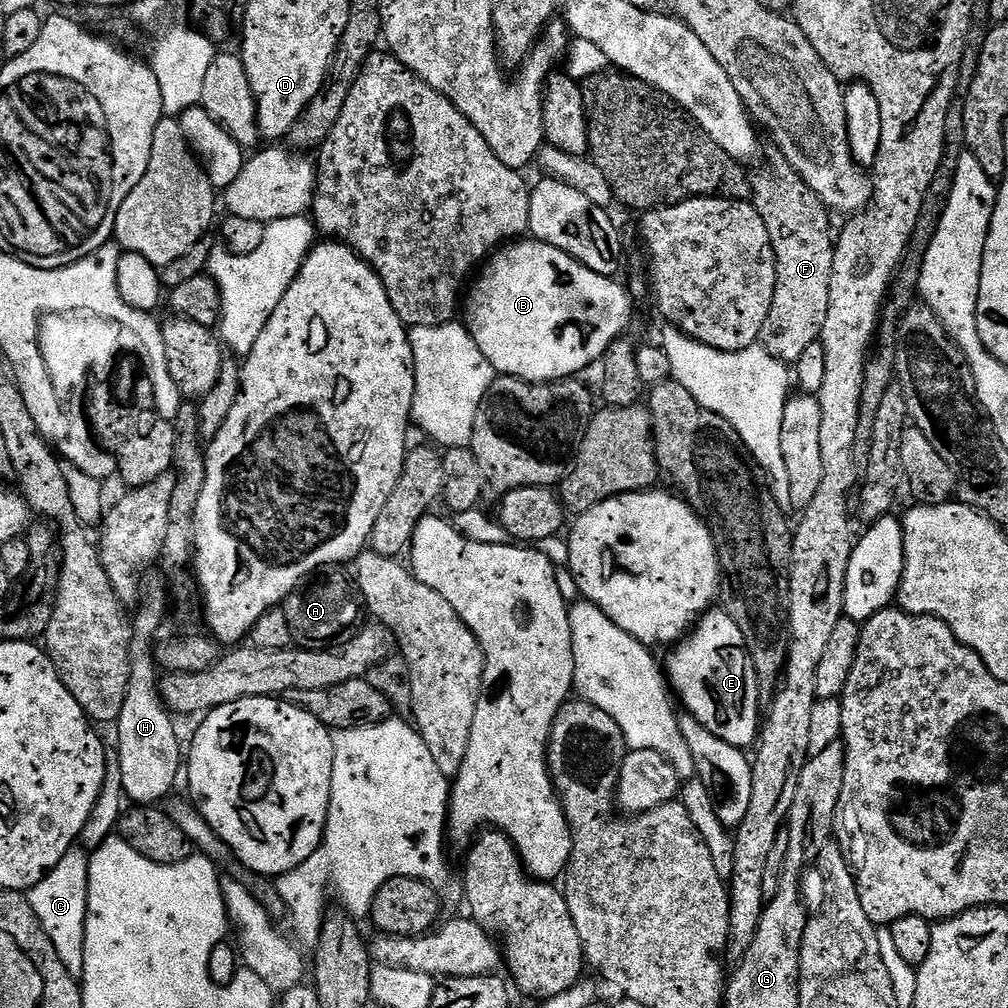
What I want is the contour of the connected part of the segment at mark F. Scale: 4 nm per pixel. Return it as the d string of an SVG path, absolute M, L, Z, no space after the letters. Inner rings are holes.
M772 164L757 176L753 175L751 182L750 203L756 207L758 214L762 214L762 222L766 222L766 234L770 234L770 246L776 259L774 302L770 302L770 314L766 318L766 326L762 326L759 343L775 360L792 366L811 343L819 341L822 326L826 326L826 310L830 310L830 278L834 266L834 236L828 233L830 212L789 164Z

